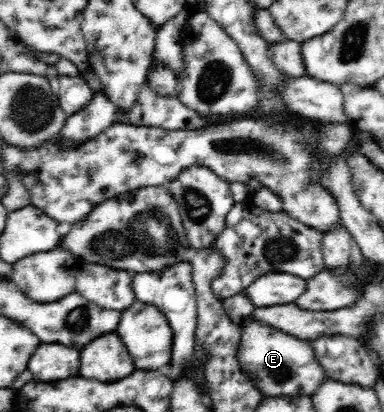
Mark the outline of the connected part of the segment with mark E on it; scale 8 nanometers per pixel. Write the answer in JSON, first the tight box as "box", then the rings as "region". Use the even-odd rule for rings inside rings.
{"box":[239,321,327,396],"region":[[[256,321],[242,323],[243,339],[239,345],[240,366],[255,380],[255,386],[267,396],[311,396],[327,378],[319,364],[315,350],[307,341],[301,341],[283,331],[264,327]]]}

